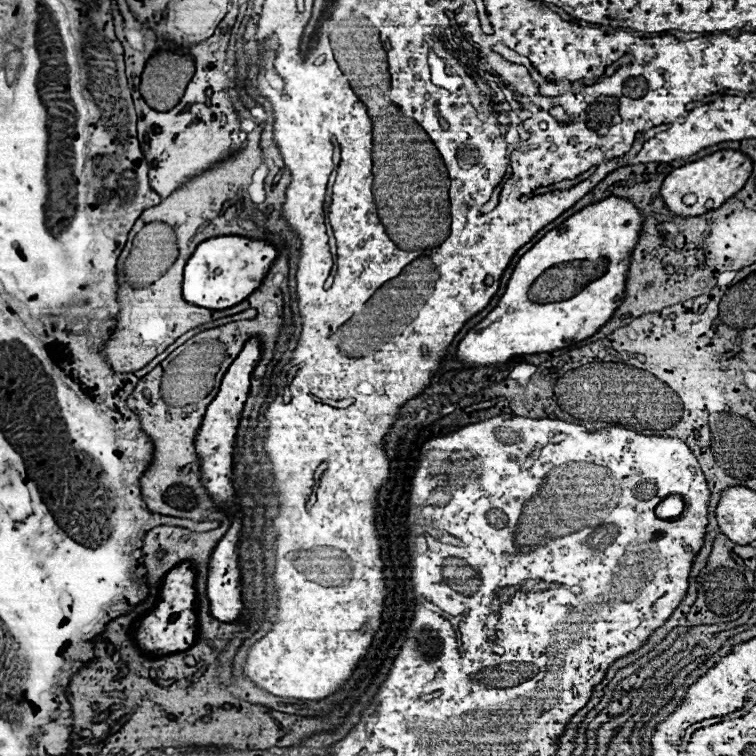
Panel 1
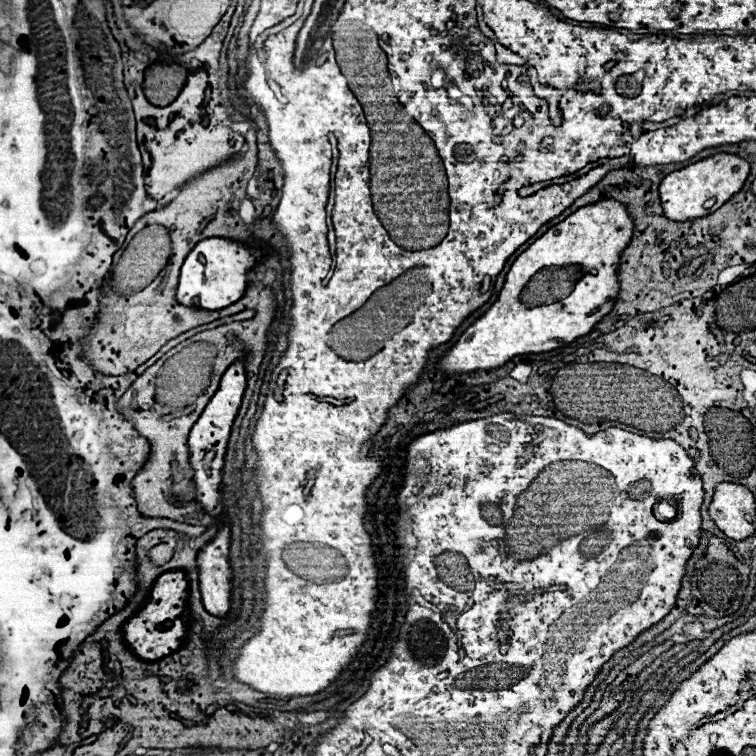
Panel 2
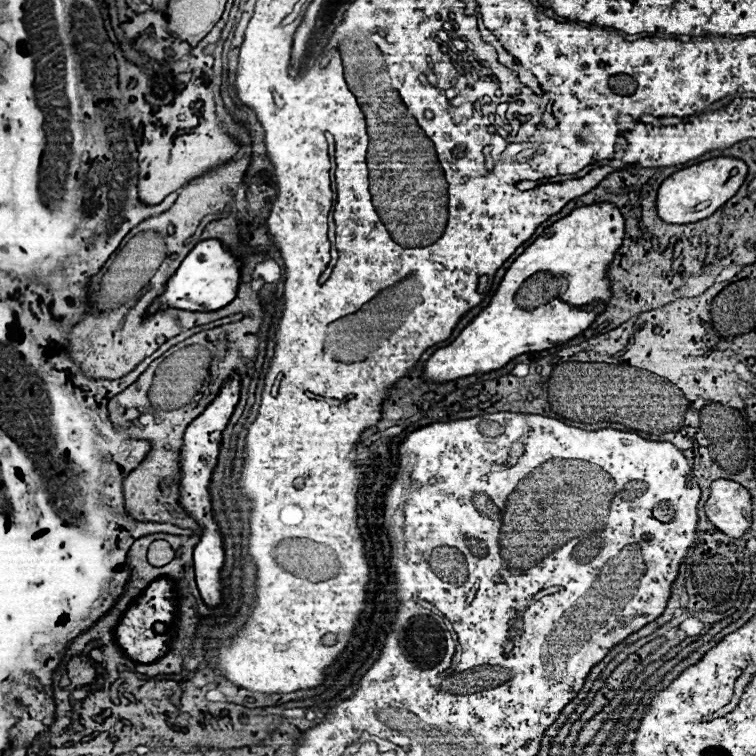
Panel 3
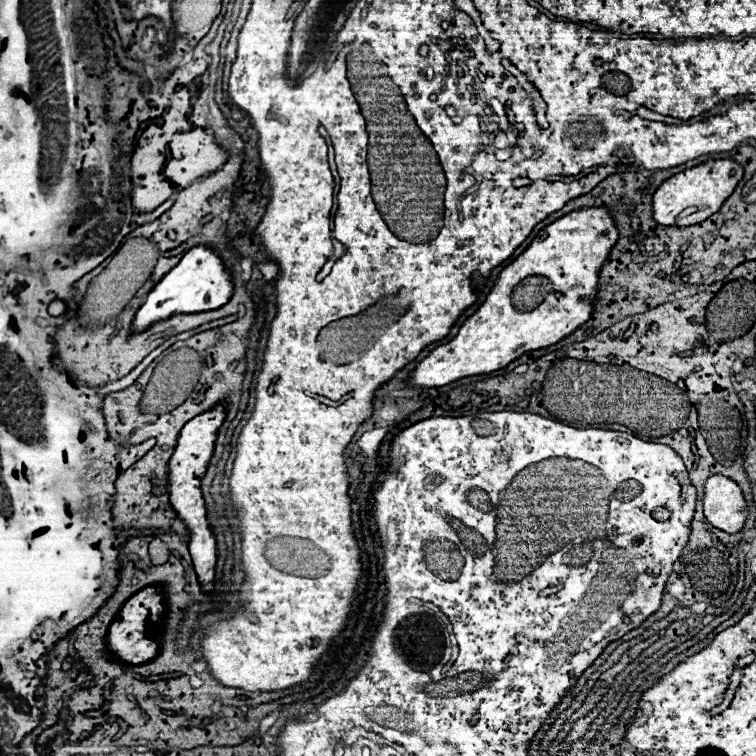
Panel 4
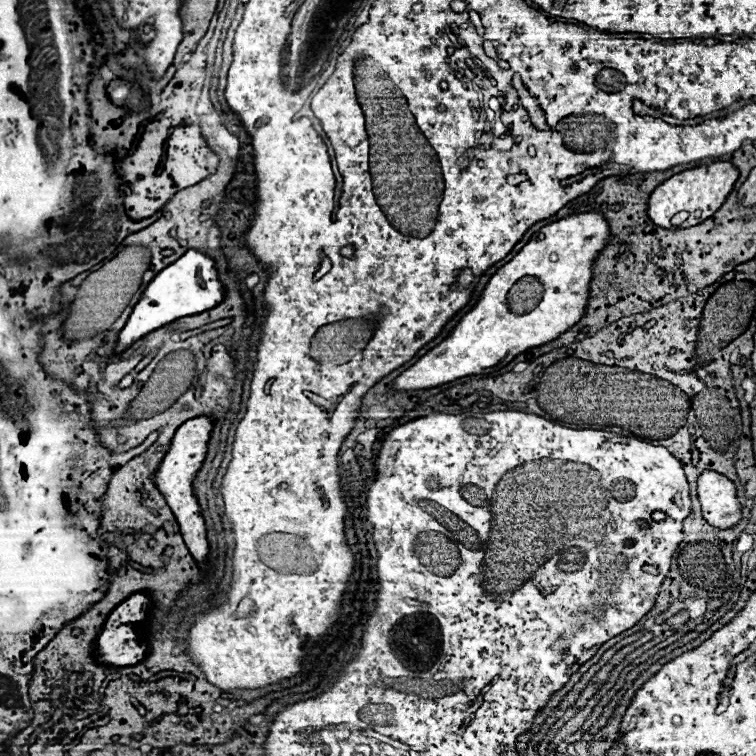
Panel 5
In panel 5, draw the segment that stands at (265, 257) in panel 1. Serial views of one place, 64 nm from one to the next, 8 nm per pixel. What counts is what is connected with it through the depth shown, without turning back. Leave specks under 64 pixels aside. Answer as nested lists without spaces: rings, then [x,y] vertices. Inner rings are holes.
[[[188,250],[174,264],[170,264],[168,268],[158,272],[154,276],[154,280],[148,284],[140,302],[134,306],[124,330],[120,332],[116,352],[126,350],[138,338],[146,336],[148,332],[152,332],[152,330],[156,330],[156,328],[160,328],[172,320],[216,308],[216,304],[220,304],[224,300],[224,296],[226,296],[226,288],[220,282],[216,262],[200,250]]]

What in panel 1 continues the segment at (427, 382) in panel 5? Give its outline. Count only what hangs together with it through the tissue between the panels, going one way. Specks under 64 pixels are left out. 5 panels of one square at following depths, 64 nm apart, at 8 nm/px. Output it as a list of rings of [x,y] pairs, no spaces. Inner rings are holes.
[[[610,196],[606,200],[582,208],[580,212],[570,216],[562,226],[550,230],[540,242],[534,244],[534,248],[530,248],[520,258],[498,306],[464,336],[464,340],[458,344],[456,358],[466,366],[488,366],[508,362],[512,356],[518,354],[540,354],[560,350],[594,336],[614,316],[614,312],[624,300],[630,254],[636,248],[642,226],[644,216],[632,200]],[[600,258],[608,260],[608,272],[602,278],[590,282],[582,292],[578,292],[570,300],[554,304],[536,304],[528,298],[530,286],[544,270],[562,262],[598,262]]]

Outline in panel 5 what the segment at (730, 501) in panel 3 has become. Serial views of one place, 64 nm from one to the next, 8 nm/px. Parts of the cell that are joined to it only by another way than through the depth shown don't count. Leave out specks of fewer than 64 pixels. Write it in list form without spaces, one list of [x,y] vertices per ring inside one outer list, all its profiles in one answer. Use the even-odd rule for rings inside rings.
[[[706,470],[700,474],[698,500],[702,504],[702,516],[716,528],[728,530],[742,520],[742,506],[734,482],[718,472]]]

